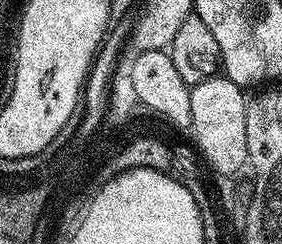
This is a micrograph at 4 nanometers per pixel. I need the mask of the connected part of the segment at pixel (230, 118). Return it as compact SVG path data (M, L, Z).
M220 74L191 88L191 127L190 135L195 135L199 152L208 160L210 167L228 169L232 174L248 163L247 135L245 118L247 100L244 89Z

